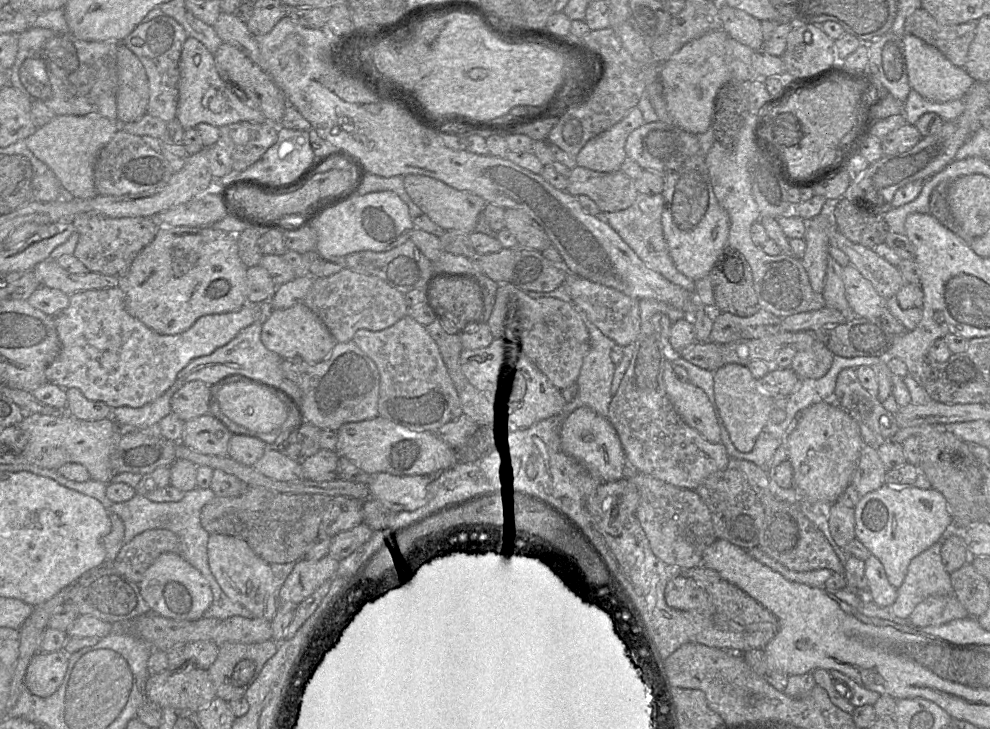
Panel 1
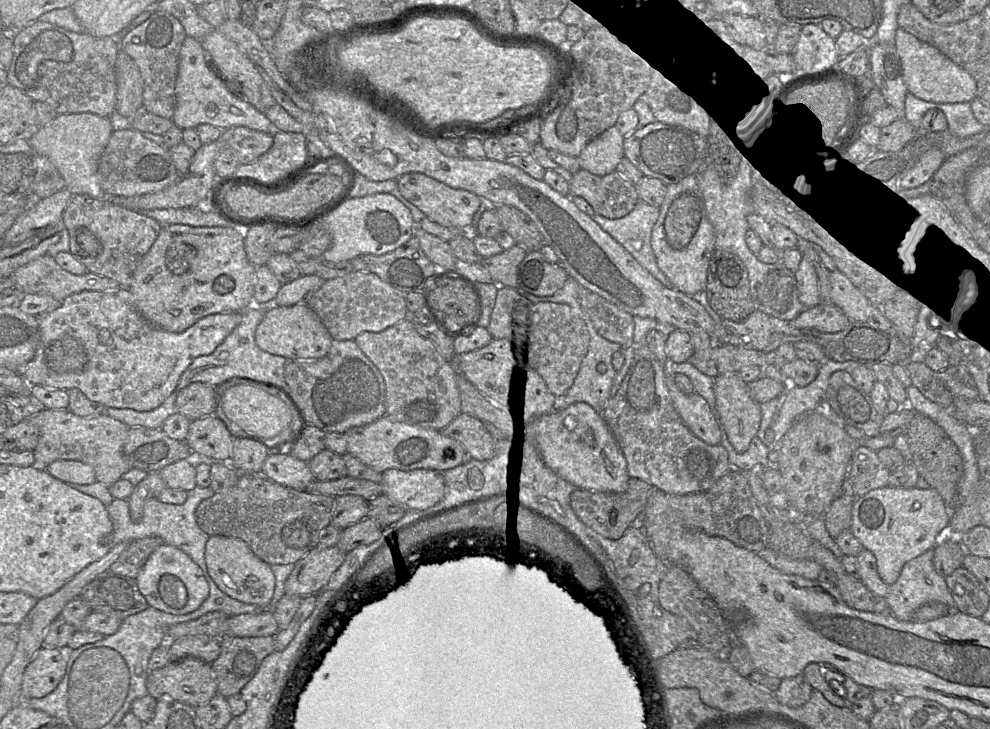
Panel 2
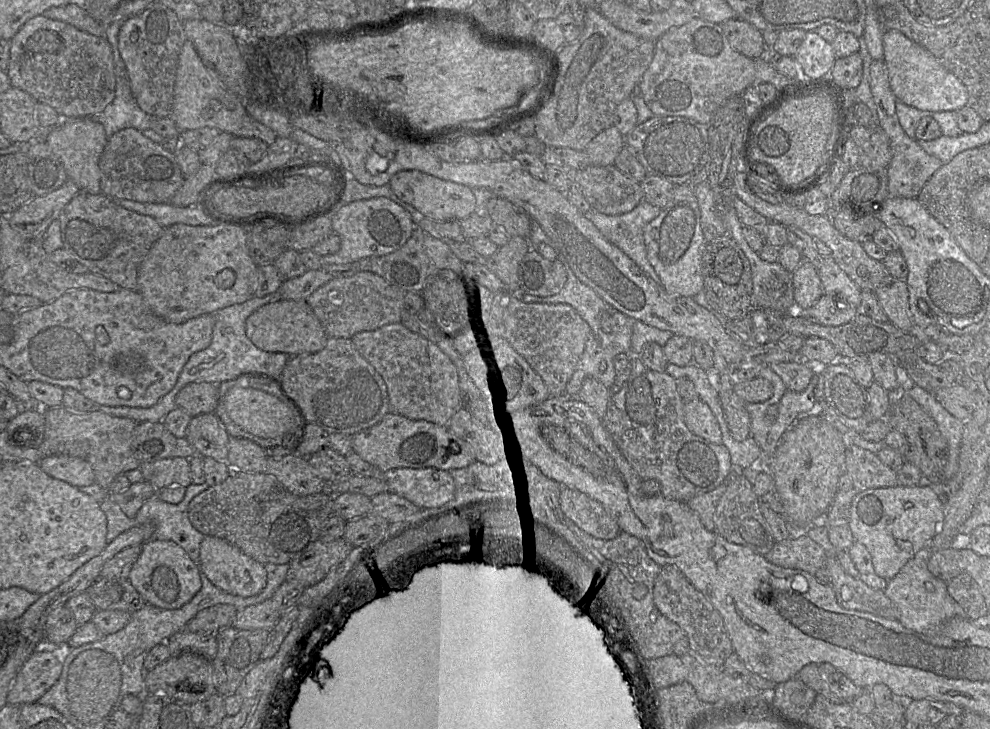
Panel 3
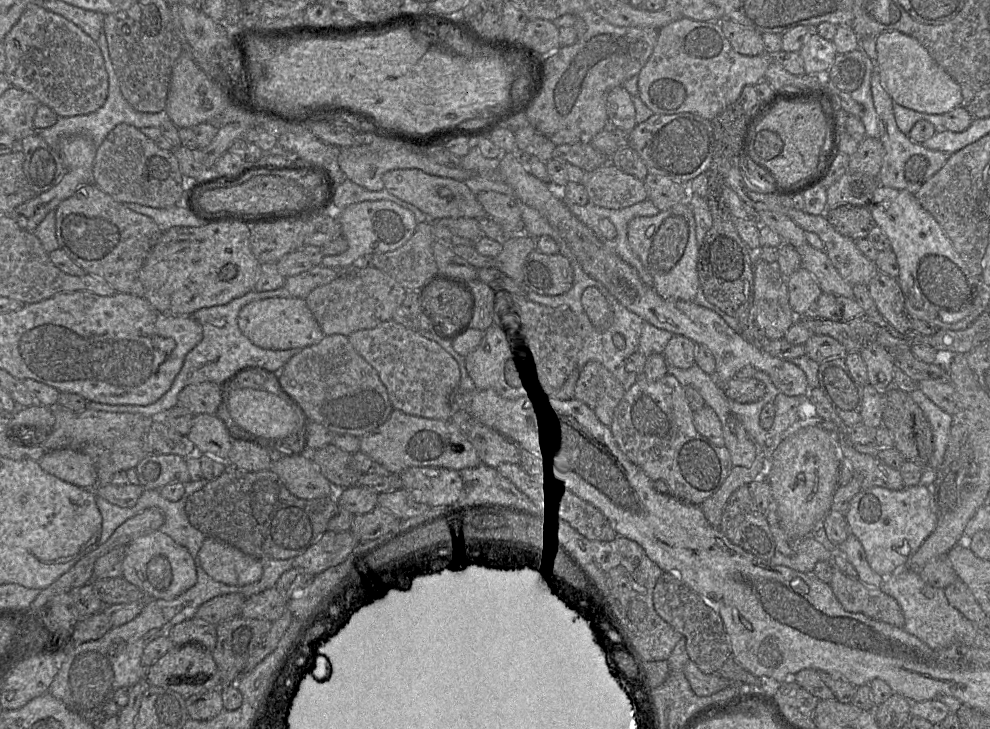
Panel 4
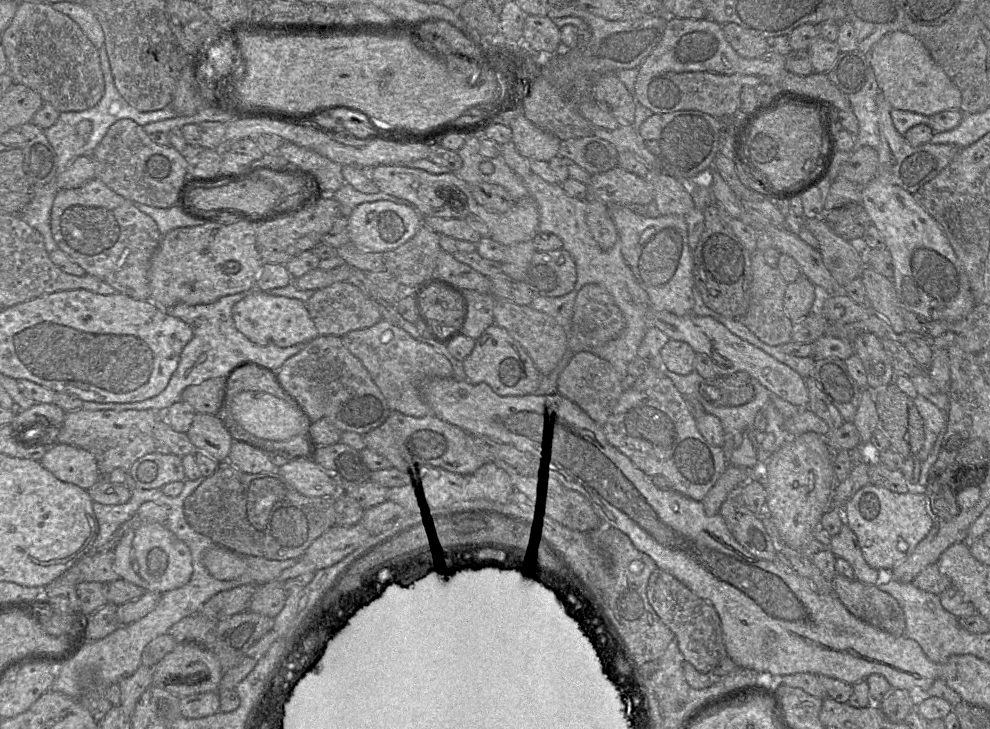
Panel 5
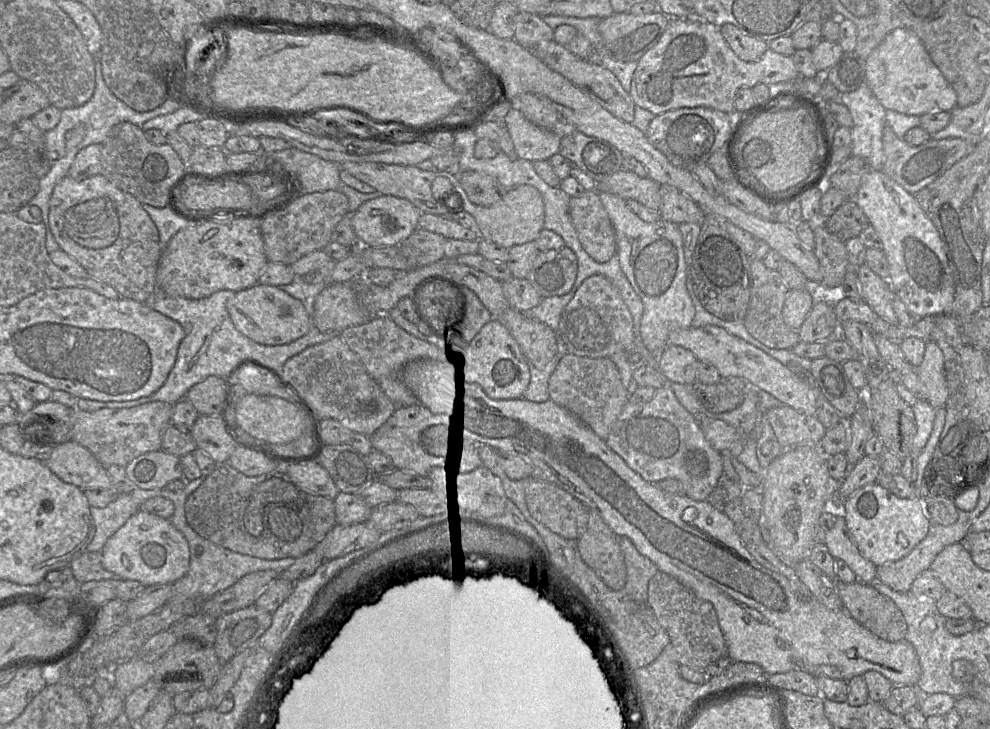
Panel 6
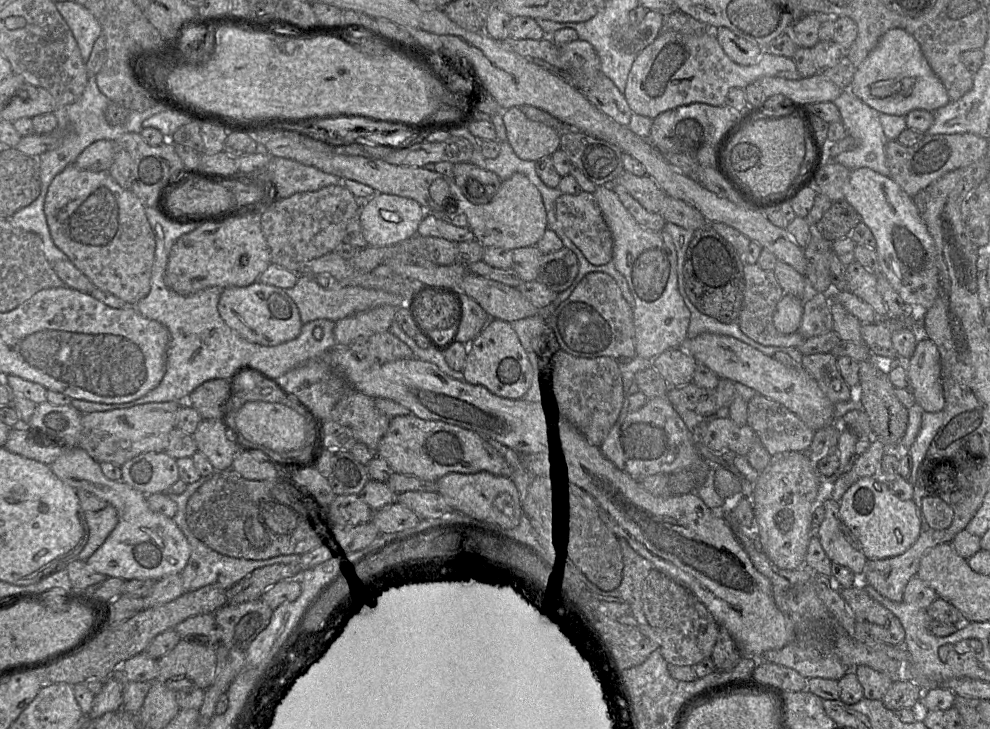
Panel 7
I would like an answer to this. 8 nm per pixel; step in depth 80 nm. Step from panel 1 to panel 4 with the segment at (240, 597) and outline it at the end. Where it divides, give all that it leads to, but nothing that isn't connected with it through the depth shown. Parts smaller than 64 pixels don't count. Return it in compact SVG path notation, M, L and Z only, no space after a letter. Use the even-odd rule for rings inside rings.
M207 537L198 558L203 570L214 580L243 586L258 581L263 573L260 560L215 537Z

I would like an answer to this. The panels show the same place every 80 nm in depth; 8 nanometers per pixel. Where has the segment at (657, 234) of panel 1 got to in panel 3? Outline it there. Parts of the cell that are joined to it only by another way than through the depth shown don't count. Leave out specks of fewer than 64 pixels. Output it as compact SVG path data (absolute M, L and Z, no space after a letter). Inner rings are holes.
M643 199L627 213L607 215L590 208L584 215L608 241L621 249L643 272L660 284L659 276L648 261L643 237L645 225L655 219L660 211L660 208Z

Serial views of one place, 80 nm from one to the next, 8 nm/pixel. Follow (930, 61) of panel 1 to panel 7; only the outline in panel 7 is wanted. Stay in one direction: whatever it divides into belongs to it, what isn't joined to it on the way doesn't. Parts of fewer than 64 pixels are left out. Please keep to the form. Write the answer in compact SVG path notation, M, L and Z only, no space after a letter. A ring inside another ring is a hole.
M902 29L887 31L856 69L849 89L880 114L906 116L912 110L934 112L951 100L915 38Z

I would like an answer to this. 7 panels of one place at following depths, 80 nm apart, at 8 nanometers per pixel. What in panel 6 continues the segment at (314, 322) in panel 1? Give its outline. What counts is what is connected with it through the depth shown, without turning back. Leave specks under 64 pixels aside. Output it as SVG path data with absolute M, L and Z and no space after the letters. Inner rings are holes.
M256 283L238 291L228 300L227 311L240 333L262 345L289 344L306 335L312 326L312 317L307 314L301 301L277 286Z

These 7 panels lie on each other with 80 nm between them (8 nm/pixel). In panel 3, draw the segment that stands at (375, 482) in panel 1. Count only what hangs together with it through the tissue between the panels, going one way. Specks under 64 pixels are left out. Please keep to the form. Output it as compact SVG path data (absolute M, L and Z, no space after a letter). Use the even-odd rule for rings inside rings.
M397 468L385 472L389 490L420 508L440 507L455 494L451 473L437 468Z

